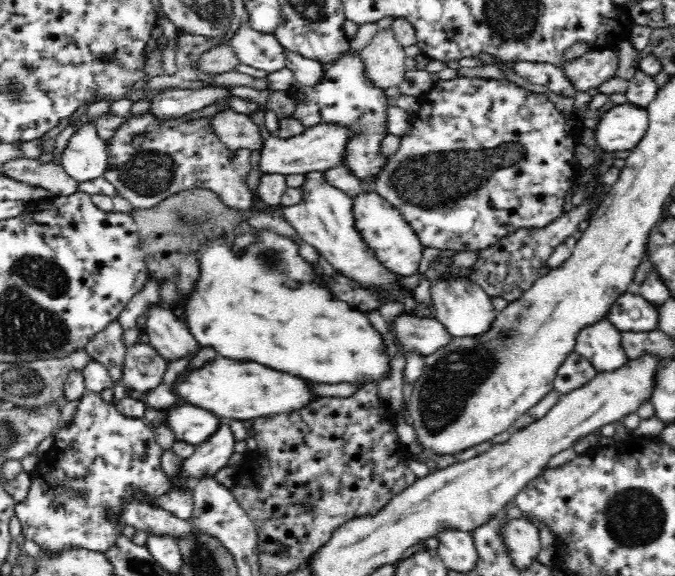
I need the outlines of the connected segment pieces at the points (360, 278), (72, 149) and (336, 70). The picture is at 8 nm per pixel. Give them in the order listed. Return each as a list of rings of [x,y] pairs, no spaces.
[[[309,171],[305,176],[306,182],[300,187],[303,194],[302,200],[296,205],[287,207],[281,204],[278,207],[266,204],[258,195],[256,181],[249,179],[247,186],[254,201],[251,202],[251,207],[248,209],[247,218],[250,219],[254,212],[277,212],[295,230],[303,242],[310,244],[324,256],[326,262],[333,266],[334,270],[348,275],[350,279],[355,279],[355,282],[380,287],[382,293],[386,293],[388,299],[391,299],[387,302],[388,304],[403,303],[406,298],[404,292],[412,295],[412,290],[408,289],[408,286],[396,273],[386,269],[373,250],[370,250],[363,241],[355,227],[355,219],[352,214],[353,199],[350,195],[344,194],[344,191],[328,184],[324,171]]]
[[[94,120],[82,125],[61,154],[65,172],[78,183],[103,177],[107,162],[106,140],[99,137]]]
[[[350,49],[338,60],[322,65],[322,76],[317,78],[315,85],[302,85],[294,81],[293,86],[285,91],[294,101],[291,117],[298,120],[305,129],[324,122],[350,127],[352,136],[346,146],[346,158],[340,165],[356,176],[360,184],[374,184],[389,158],[380,150],[382,140],[389,134],[387,124],[388,108],[392,105],[390,98],[384,87],[374,85],[374,81],[368,77],[361,52]]]

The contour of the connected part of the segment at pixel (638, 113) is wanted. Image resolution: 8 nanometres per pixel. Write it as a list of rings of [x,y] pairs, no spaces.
[[[628,102],[619,104],[601,116],[597,144],[608,153],[631,151],[644,138],[648,127],[648,111],[644,107]]]

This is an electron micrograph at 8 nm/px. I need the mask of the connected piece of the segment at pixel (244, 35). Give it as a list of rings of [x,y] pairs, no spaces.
[[[242,18],[233,34],[226,44],[232,47],[232,53],[239,60],[239,64],[267,73],[285,67],[284,48],[274,34],[257,32],[250,27],[249,19],[246,18]]]

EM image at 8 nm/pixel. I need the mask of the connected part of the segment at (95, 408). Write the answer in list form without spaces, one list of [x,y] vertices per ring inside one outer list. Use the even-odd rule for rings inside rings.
[[[87,392],[81,398],[81,404],[78,408],[78,413],[76,414],[74,421],[57,433],[56,438],[54,439],[54,446],[40,456],[38,466],[35,468],[34,472],[31,473],[32,484],[27,497],[24,501],[15,506],[15,516],[18,521],[20,521],[20,527],[22,527],[23,535],[26,539],[34,540],[34,542],[36,542],[41,549],[50,549],[50,551],[59,551],[65,549],[66,547],[72,546],[86,548],[96,552],[107,552],[108,548],[112,548],[112,546],[116,544],[116,540],[118,540],[118,536],[120,536],[122,528],[125,527],[125,524],[123,523],[123,520],[119,520],[117,525],[107,522],[103,513],[104,508],[114,509],[116,513],[119,514],[120,519],[122,519],[122,506],[120,506],[120,510],[116,510],[116,508],[118,508],[118,500],[120,500],[120,498],[130,498],[130,490],[140,488],[140,490],[144,490],[144,492],[150,492],[152,496],[160,496],[160,494],[170,491],[171,484],[169,484],[167,475],[161,466],[163,452],[164,450],[158,444],[156,444],[154,432],[144,426],[143,420],[132,419],[124,416],[124,414],[121,414],[121,412],[117,410],[114,405],[101,400],[98,394]]]

